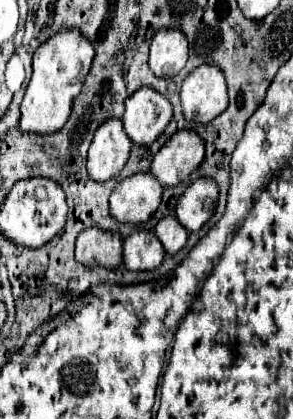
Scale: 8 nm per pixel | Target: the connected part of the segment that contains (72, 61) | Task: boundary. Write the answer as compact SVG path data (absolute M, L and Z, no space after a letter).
M60 30L52 34L36 52L32 60L32 78L28 82L24 100L20 104L20 130L30 134L52 134L64 128L72 114L74 98L82 92L86 76L94 60L92 44L78 30Z

